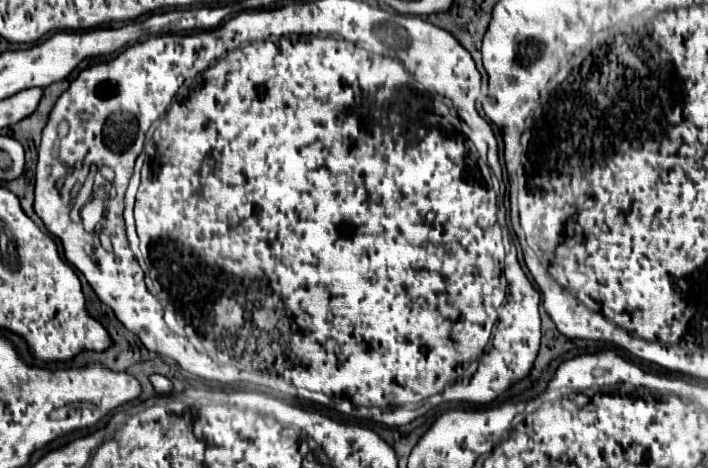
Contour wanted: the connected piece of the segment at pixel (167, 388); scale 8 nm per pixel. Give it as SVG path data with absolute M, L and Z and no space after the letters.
M152 374L152 376L150 376L150 382L152 382L152 386L154 386L156 394L160 394L160 396L168 396L168 394L174 390L174 386L172 386L172 380L168 380L166 376Z

